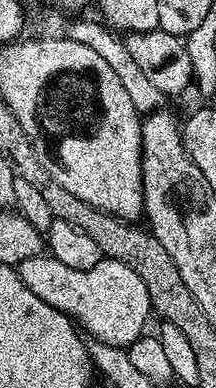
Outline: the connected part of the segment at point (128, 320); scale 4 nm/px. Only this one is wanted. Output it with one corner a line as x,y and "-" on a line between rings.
42,254
21,261
17,271
21,282
25,282
34,296
71,317
88,337
92,336
92,341
127,349
138,336
144,335
146,328
143,327
147,319
152,319
145,282
141,282
129,266
116,260
105,258
90,270
72,270
50,254

